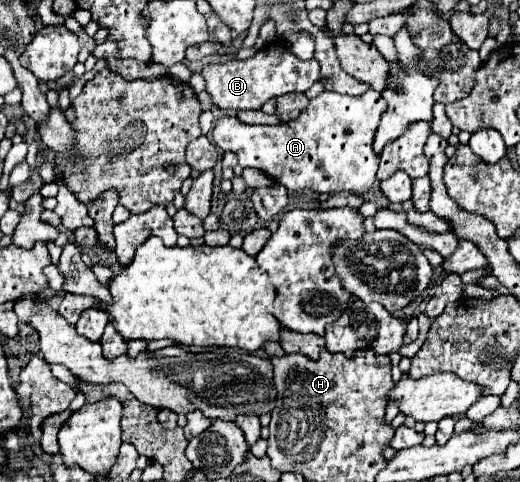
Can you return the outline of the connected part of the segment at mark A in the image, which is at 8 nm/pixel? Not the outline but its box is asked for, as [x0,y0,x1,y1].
[212,90,386,194]

